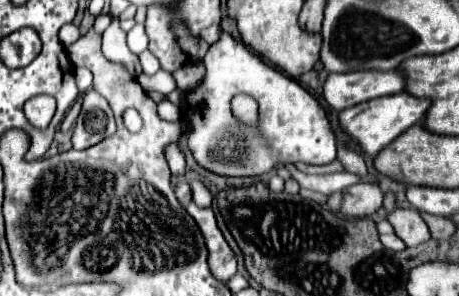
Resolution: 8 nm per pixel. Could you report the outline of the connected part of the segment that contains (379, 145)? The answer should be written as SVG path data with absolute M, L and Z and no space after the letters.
M401 91L395 95L371 99L371 101L365 101L365 103L359 103L359 105L353 105L353 107L341 111L339 123L349 133L349 137L361 145L361 149L367 153L367 159L375 159L375 155L381 149L385 149L391 141L395 141L403 131L407 131L415 123L423 121L429 107L431 107L429 97L413 97L411 93Z

